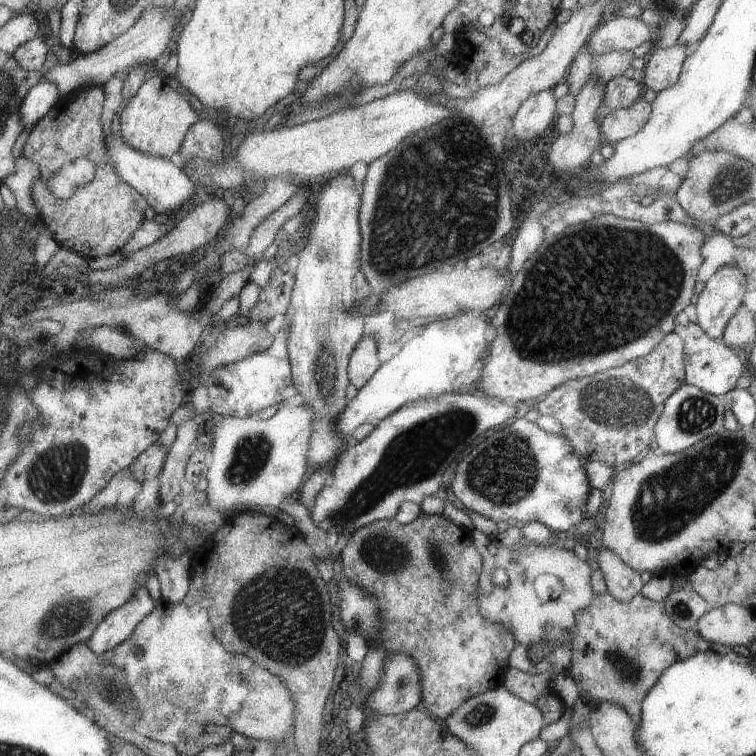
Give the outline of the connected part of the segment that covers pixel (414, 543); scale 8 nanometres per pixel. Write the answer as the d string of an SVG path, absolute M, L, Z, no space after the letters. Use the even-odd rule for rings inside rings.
M422 512L414 521L407 524L399 524L393 518L376 520L366 524L365 527L358 528L357 531L351 534L338 556L342 562L339 568L342 572L342 577L351 584L366 590L377 601L378 615L382 622L379 642L385 649L385 657L393 653L403 653L405 657L415 661L420 674L421 700L419 706L426 708L431 716L444 720L463 700L468 699L470 696L484 693L487 689L501 686L502 680L505 678L507 670L509 670L509 656L514 648L515 640L507 626L485 620L478 611L478 601L474 596L474 592L476 591L478 576L482 574L483 559L474 547L473 540L470 537L470 530L464 527L457 527L445 519L442 514L428 515Z

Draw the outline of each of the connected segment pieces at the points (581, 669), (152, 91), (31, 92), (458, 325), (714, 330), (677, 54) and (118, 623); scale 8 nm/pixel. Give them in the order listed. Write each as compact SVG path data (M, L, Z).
M607 592L595 595L589 606L576 612L574 620L577 624L572 627L572 636L567 637L571 651L570 668L567 673L575 681L579 692L587 692L590 707L603 701L621 705L634 720L636 728L641 718L641 702L646 692L657 682L659 675L670 664L709 648L709 644L695 629L681 630L670 619L663 602L649 600L640 592L625 603L615 600Z
M157 73L148 80L144 80L141 86L128 98L126 105L119 114L119 136L121 140L140 153L154 157L171 158L173 152L178 152L185 140L185 134L194 123L199 122L199 112L195 112L193 107L197 100L187 91L175 88L175 84L167 84L164 80L167 76Z
M39 80L29 88L20 112L25 132L47 114L59 99L57 87L52 82Z
M469 311L425 325L425 330L417 338L405 342L397 354L379 365L365 386L356 390L357 393L334 420L334 432L350 439L359 424L381 421L411 401L434 399L451 393L451 382L455 376L469 372L471 366L481 358L481 352L488 343L483 336L485 326L488 326L483 315L479 311Z
M721 265L705 281L703 290L694 302L696 323L710 336L717 339L726 324L734 318L737 306L745 294L745 277L736 265Z
M675 43L664 49L654 47L645 58L644 75L640 78L642 88L657 92L675 84L682 70L683 60L696 46L697 43L689 46Z
M144 585L134 588L133 594L120 607L105 615L87 640L88 647L96 654L113 649L132 634L134 628L149 614L155 601L149 597Z

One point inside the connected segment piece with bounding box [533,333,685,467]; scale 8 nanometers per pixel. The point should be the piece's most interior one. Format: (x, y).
(608, 417)

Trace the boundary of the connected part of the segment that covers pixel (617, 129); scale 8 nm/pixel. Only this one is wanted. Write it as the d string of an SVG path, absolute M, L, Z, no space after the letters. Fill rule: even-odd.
M640 98L628 107L611 110L610 114L599 122L598 129L612 146L617 141L631 137L633 133L636 133L650 114L650 103Z

